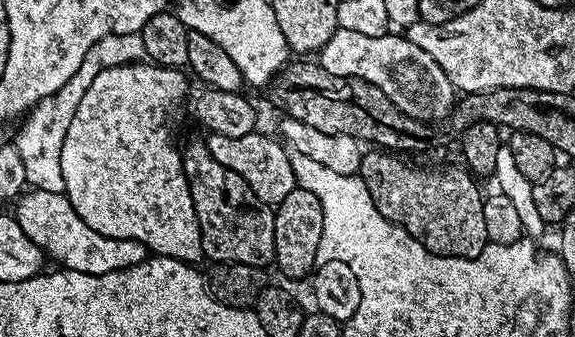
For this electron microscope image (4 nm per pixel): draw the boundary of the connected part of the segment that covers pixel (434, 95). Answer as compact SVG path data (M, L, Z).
M338 28L332 35L332 39L324 43L324 47L317 54L316 61L324 67L324 71L328 71L328 75L362 77L368 83L380 87L380 91L384 91L384 95L388 95L388 99L392 99L392 103L396 103L396 107L400 107L404 115L412 115L414 119L438 123L449 117L454 107L456 90L448 79L447 73L439 67L436 59L432 59L432 55L428 55L428 51L416 47L416 43L412 43L409 36L393 37L393 32L388 31L383 37L373 37Z

